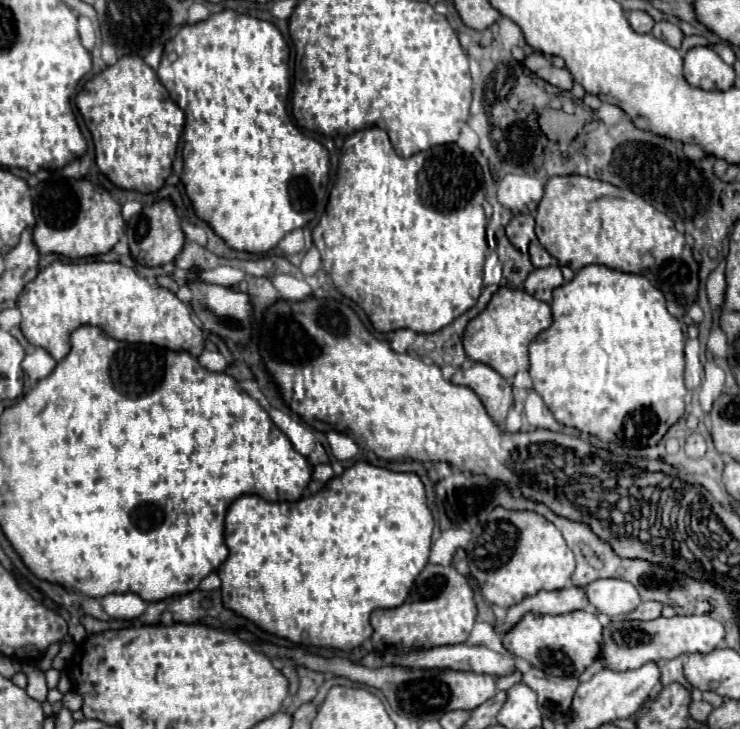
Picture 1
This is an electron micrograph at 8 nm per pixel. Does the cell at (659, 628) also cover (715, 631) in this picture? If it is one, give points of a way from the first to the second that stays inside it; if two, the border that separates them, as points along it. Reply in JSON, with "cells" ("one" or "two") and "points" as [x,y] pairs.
{"cells":"one","points":[[681,631]]}

